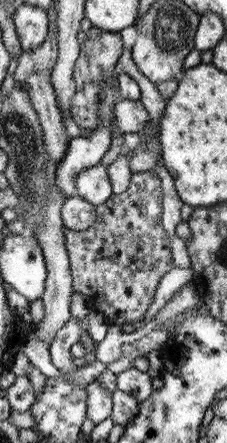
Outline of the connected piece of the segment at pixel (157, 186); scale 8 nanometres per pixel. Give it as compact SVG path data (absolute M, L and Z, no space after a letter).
M150 170L132 173L131 175L132 178L129 187L122 192L122 194L113 194L104 204L96 206L96 220L90 229L86 231L73 231L66 226L63 228L64 241L66 241L66 251L68 251L70 269L72 270L72 289L74 289L74 293L80 293L87 297L86 299L89 303L89 307L96 310L98 313L102 313L108 326L122 326L124 324L138 323L138 320L142 321L142 316L146 314L148 306L154 304L154 292L156 292L158 282L162 280L162 276L164 276L166 272L170 272L170 270L175 267L170 246L170 236L167 235L166 229L161 223L163 211L161 178L156 172Z

